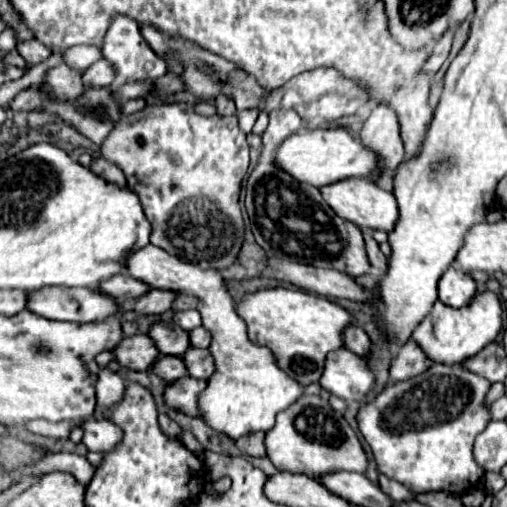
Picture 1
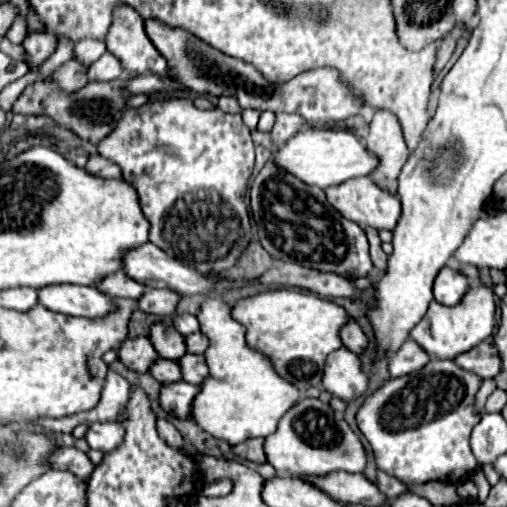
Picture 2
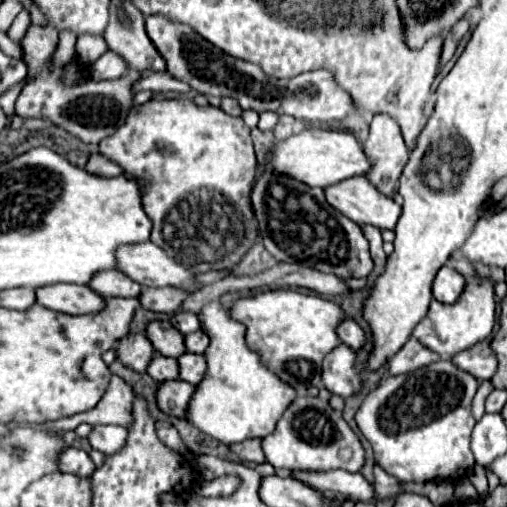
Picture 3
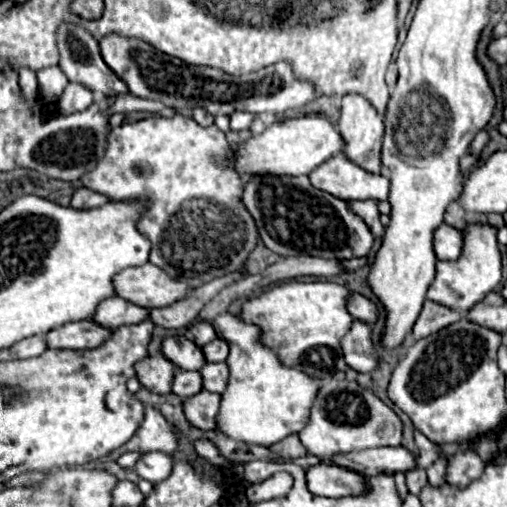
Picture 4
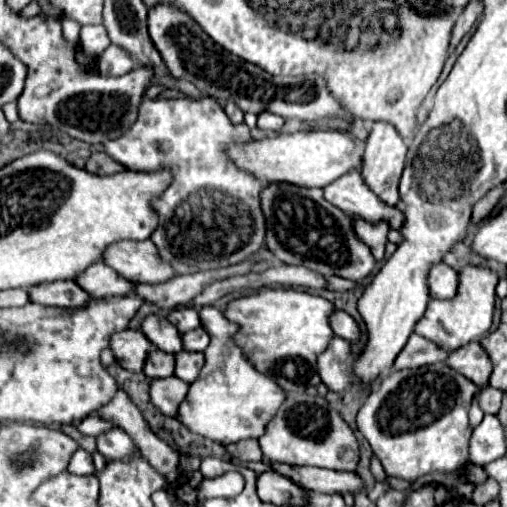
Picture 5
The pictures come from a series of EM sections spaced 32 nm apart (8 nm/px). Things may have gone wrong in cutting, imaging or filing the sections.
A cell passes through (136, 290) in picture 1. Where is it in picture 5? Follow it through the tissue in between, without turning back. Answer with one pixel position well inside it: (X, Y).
(99, 281)

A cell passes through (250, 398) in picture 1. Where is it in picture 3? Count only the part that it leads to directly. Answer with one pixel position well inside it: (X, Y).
(239, 400)

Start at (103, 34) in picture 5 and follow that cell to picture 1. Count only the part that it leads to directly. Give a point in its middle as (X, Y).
(79, 58)

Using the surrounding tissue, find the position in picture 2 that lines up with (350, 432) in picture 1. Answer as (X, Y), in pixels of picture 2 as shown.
(352, 434)

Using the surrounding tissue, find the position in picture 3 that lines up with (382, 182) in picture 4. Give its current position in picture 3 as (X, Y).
(394, 211)

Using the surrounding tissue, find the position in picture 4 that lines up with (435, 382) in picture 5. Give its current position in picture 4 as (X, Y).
(458, 341)

